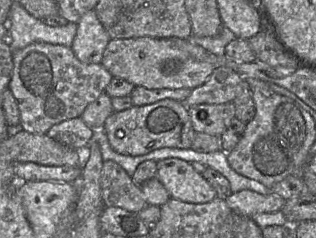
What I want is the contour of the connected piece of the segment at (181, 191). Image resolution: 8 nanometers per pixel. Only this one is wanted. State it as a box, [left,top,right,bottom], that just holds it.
[156,158,217,204]

